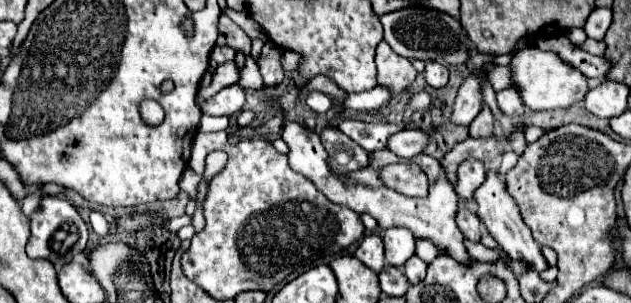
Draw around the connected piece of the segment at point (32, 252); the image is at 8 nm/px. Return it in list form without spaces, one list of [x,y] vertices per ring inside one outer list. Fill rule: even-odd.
[[[42,197],[40,207],[32,213],[30,217],[32,225],[32,235],[26,245],[26,253],[32,259],[48,259],[56,265],[68,263],[68,253],[66,255],[56,255],[52,249],[54,243],[54,233],[66,225],[76,225],[78,227],[78,241],[70,249],[72,255],[82,253],[88,241],[88,227],[78,215],[78,211],[72,207],[68,199],[62,197]]]

